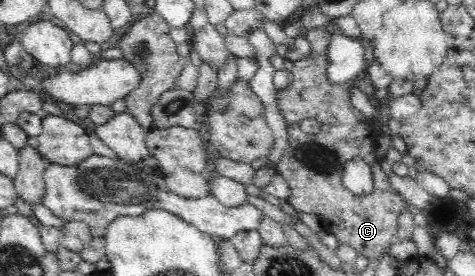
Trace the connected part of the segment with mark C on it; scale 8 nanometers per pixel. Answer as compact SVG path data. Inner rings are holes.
M314 28L314 30L306 32L305 39L310 43L310 52L304 58L289 64L289 69L292 73L291 83L282 90L277 91L278 106L287 122L288 146L286 146L286 150L284 150L282 158L277 162L275 169L277 174L282 176L288 183L290 189L289 204L298 212L317 214L321 217L322 228L328 233L335 234L338 244L348 244L359 255L373 259L379 256L388 245L396 241L398 216L404 208L408 209L410 204L402 196L396 195L396 190L392 190L384 170L380 167L380 160L373 155L374 138L378 137L378 133L374 131L369 119L350 103L350 90L353 87L358 87L356 84L357 76L344 84L332 84L328 80L326 69L328 66L327 48L330 37L331 34L328 29ZM304 118L318 120L320 122L320 132L315 135L304 133L298 125ZM356 156L367 162L372 169L375 180L373 196L354 194L344 188L341 182L343 166L348 160L352 160Z

